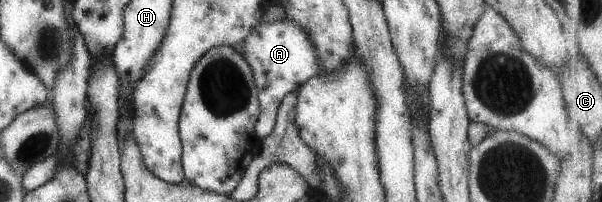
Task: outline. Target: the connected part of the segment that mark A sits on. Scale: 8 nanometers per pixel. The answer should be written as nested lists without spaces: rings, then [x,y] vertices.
[[[285,17],[282,21],[271,24],[258,24],[245,37],[242,57],[246,57],[253,82],[256,84],[259,101],[259,114],[254,124],[256,137],[262,139],[273,128],[279,101],[288,92],[293,92],[310,76],[316,76],[319,71],[317,53],[305,36],[303,29]]]

